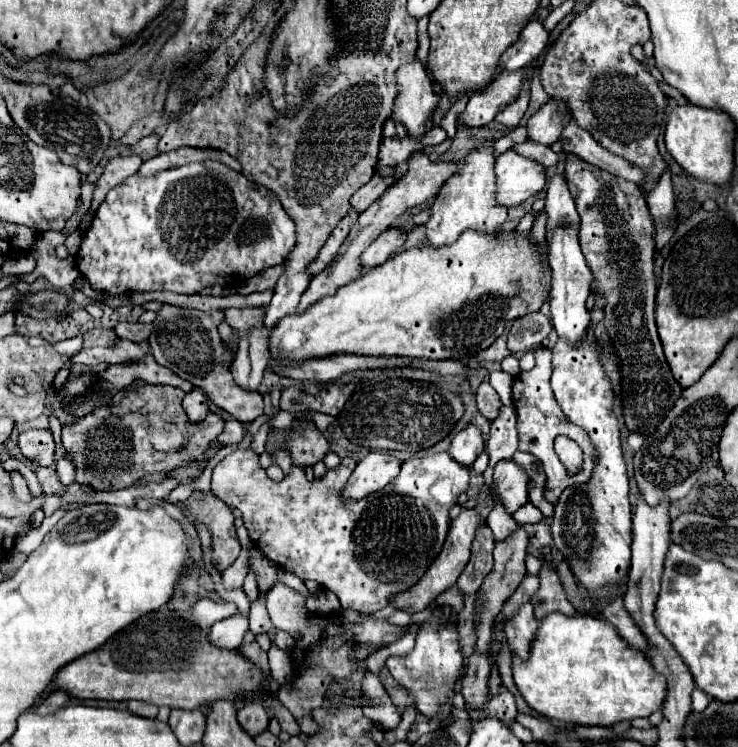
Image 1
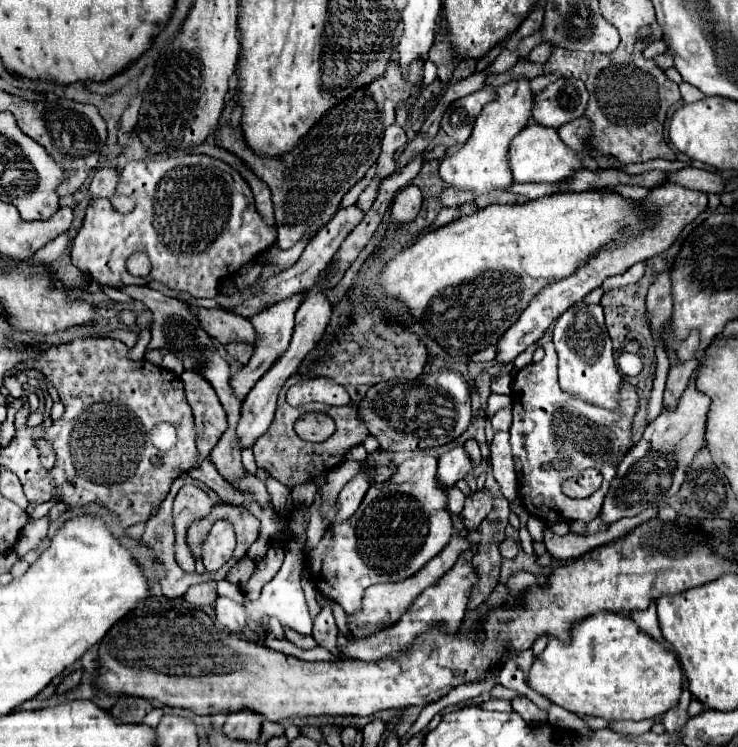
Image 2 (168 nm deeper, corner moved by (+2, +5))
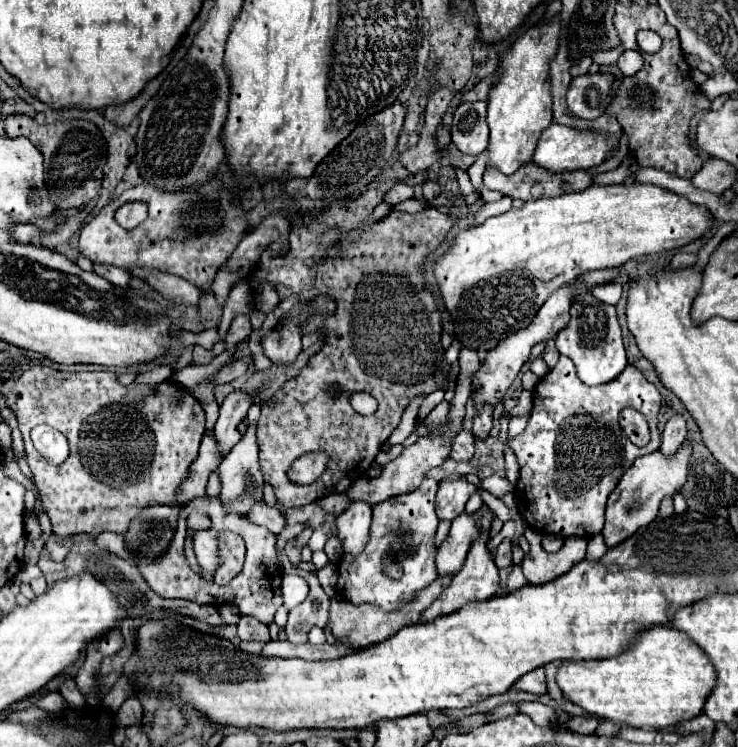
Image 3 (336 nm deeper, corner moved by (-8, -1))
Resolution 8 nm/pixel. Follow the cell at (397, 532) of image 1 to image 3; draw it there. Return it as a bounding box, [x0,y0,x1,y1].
[337,477,439,613]

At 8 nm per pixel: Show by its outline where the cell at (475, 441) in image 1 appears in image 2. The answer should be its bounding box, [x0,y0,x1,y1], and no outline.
[439,445,475,487]

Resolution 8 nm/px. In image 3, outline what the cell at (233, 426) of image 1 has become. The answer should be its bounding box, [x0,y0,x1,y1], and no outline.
[249,501,285,535]

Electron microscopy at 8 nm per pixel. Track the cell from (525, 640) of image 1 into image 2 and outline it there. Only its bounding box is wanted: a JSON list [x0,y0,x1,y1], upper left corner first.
[499,649,551,711]

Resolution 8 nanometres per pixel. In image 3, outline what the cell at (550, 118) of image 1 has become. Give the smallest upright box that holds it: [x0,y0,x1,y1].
[567,73,615,119]

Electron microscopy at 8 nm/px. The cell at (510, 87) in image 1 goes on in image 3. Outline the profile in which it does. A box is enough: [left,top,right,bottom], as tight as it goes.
[451,103,489,155]

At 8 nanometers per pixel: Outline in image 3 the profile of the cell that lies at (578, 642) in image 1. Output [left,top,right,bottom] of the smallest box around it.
[557,627,717,729]

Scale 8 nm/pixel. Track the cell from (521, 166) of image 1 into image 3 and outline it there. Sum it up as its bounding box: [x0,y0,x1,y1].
[533,123,619,173]

